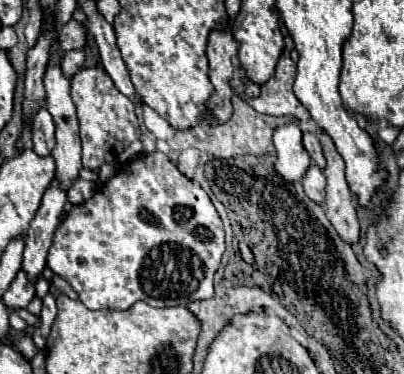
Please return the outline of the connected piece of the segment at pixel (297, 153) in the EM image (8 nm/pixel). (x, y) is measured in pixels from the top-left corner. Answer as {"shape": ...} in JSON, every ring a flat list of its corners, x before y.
{"shape":[[297,121,281,125,273,133,273,143,277,149,275,169,289,183,299,181,311,163,305,147,301,143,301,137,303,137,303,133,301,133,301,127]]}

